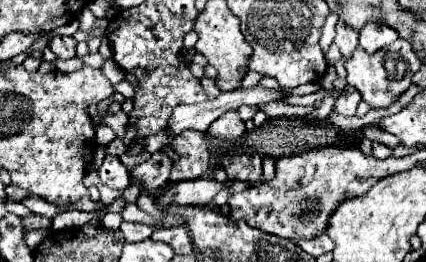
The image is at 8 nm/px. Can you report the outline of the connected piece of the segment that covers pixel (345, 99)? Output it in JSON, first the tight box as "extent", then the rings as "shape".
{"extent":[334,78,362,116],"shape":[[[336,78],[334,82],[336,90],[338,90],[338,98],[336,98],[336,104],[334,104],[334,110],[336,114],[342,114],[342,116],[354,116],[356,114],[356,108],[362,100],[361,95],[354,90],[354,92],[346,92],[348,88],[348,82],[346,78]]]}

